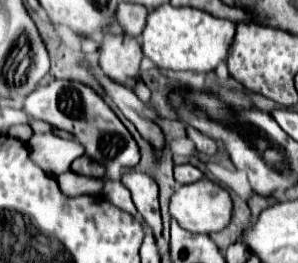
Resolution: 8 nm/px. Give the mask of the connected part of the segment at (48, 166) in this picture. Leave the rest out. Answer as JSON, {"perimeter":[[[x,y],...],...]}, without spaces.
{"perimeter":[[[36,133],[30,141],[30,157],[36,165],[40,165],[52,177],[58,177],[70,171],[74,159],[84,155],[82,145],[76,141],[52,135],[52,133]]]}

